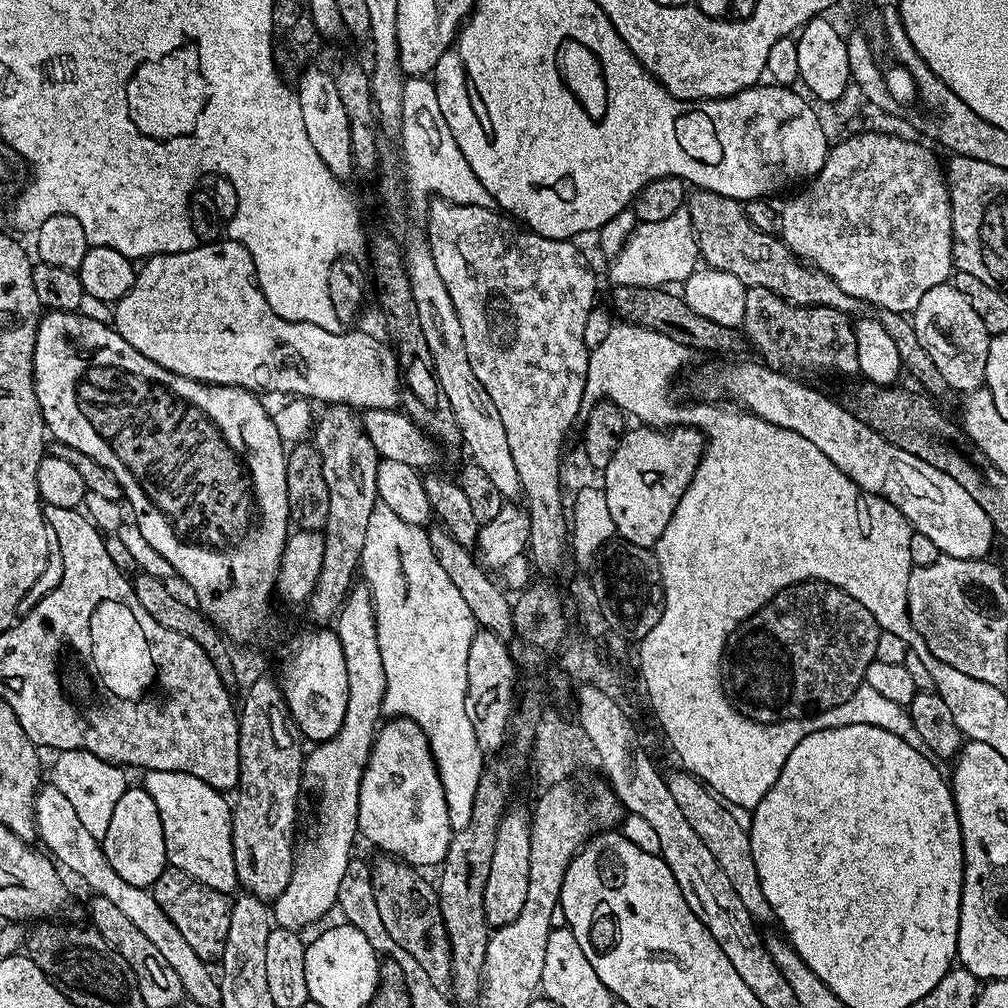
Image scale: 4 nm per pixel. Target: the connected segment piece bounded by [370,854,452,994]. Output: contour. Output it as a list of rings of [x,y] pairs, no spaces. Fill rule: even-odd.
[[[387,854],[377,855],[377,860],[371,861],[372,869],[372,885],[374,886],[374,902],[378,902],[378,918],[380,919],[380,927],[384,929],[386,934],[390,934],[390,938],[394,938],[394,942],[398,942],[398,946],[402,946],[402,950],[406,950],[406,954],[410,954],[410,958],[415,958],[418,966],[422,966],[422,970],[426,970],[426,978],[430,978],[430,982],[434,982],[434,986],[438,990],[442,990],[446,994],[452,990],[452,955],[450,954],[450,938],[446,934],[446,926],[442,922],[442,914],[440,913],[440,898],[437,889],[428,880],[423,880],[421,873],[413,868],[411,864],[403,863],[396,859],[395,856]]]

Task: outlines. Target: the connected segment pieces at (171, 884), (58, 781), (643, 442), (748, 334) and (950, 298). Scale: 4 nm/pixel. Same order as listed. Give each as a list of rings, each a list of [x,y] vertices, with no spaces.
[[[171,866],[153,882],[150,889],[153,898],[166,910],[166,918],[178,926],[182,938],[194,949],[194,954],[205,962],[220,962],[226,948],[226,938],[230,931],[231,910],[233,901],[229,893],[219,892]]]
[[[83,750],[61,752],[55,758],[57,760],[52,764],[51,784],[66,794],[82,826],[90,830],[92,837],[97,842],[103,841],[106,830],[110,830],[110,818],[114,818],[114,806],[118,806],[118,798],[122,798],[124,789],[130,784],[130,780],[124,777],[125,769]]]
[[[636,426],[636,429],[625,431],[620,440],[618,450],[614,450],[614,458],[610,458],[610,466],[602,470],[602,487],[606,494],[606,506],[610,509],[610,518],[614,518],[616,536],[630,542],[634,546],[652,548],[662,538],[662,530],[666,530],[666,522],[674,514],[684,491],[690,486],[696,468],[704,457],[706,443],[705,433],[694,428],[673,428],[661,430],[647,426]]]
[[[761,286],[746,287],[746,314],[742,325],[743,335],[747,343],[756,347],[761,361],[776,372],[804,374],[800,372],[841,372],[844,376],[856,376],[858,366],[858,342],[856,329],[849,313],[824,307],[804,307],[783,300],[778,294]]]
[[[953,283],[939,284],[928,290],[915,310],[911,312],[910,319],[914,326],[914,334],[918,334],[918,342],[922,342],[926,354],[930,354],[934,366],[938,366],[938,371],[941,372],[942,378],[946,378],[953,393],[967,394],[976,388],[985,387],[984,375],[990,337],[986,326],[982,326],[982,318],[978,318],[977,312],[974,311],[974,306],[970,305],[966,296],[958,291]]]

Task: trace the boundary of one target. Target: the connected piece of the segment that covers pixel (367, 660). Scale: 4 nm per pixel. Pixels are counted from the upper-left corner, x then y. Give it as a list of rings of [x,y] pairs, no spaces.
[[[360,582],[344,598],[344,604],[334,620],[336,637],[342,642],[342,654],[346,654],[346,718],[342,718],[342,730],[333,740],[317,743],[316,748],[304,758],[304,780],[310,787],[316,787],[320,795],[320,805],[316,808],[316,824],[320,827],[317,842],[309,850],[304,864],[297,863],[292,870],[292,877],[280,897],[274,901],[274,920],[279,927],[304,930],[307,924],[320,920],[331,908],[337,907],[338,886],[342,886],[342,874],[346,874],[348,861],[353,859],[352,839],[357,839],[358,829],[358,794],[364,768],[372,753],[372,743],[376,741],[378,725],[384,711],[384,691],[386,690],[386,670],[382,670],[382,654],[378,651],[376,637],[376,613],[372,611],[372,591],[367,584]]]

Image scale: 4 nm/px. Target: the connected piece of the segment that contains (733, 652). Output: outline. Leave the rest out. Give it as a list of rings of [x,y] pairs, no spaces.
[[[804,580],[800,584],[792,584],[789,588],[781,588],[780,593],[766,606],[759,608],[749,620],[742,623],[728,635],[728,641],[724,647],[724,657],[720,660],[720,682],[724,685],[724,694],[736,711],[759,724],[778,724],[782,720],[798,720],[801,716],[825,712],[834,706],[842,706],[861,684],[865,683],[864,675],[867,667],[875,659],[875,651],[878,638],[881,634],[881,625],[876,623],[874,614],[862,606],[850,594],[846,594],[838,586],[828,584],[825,580]]]

